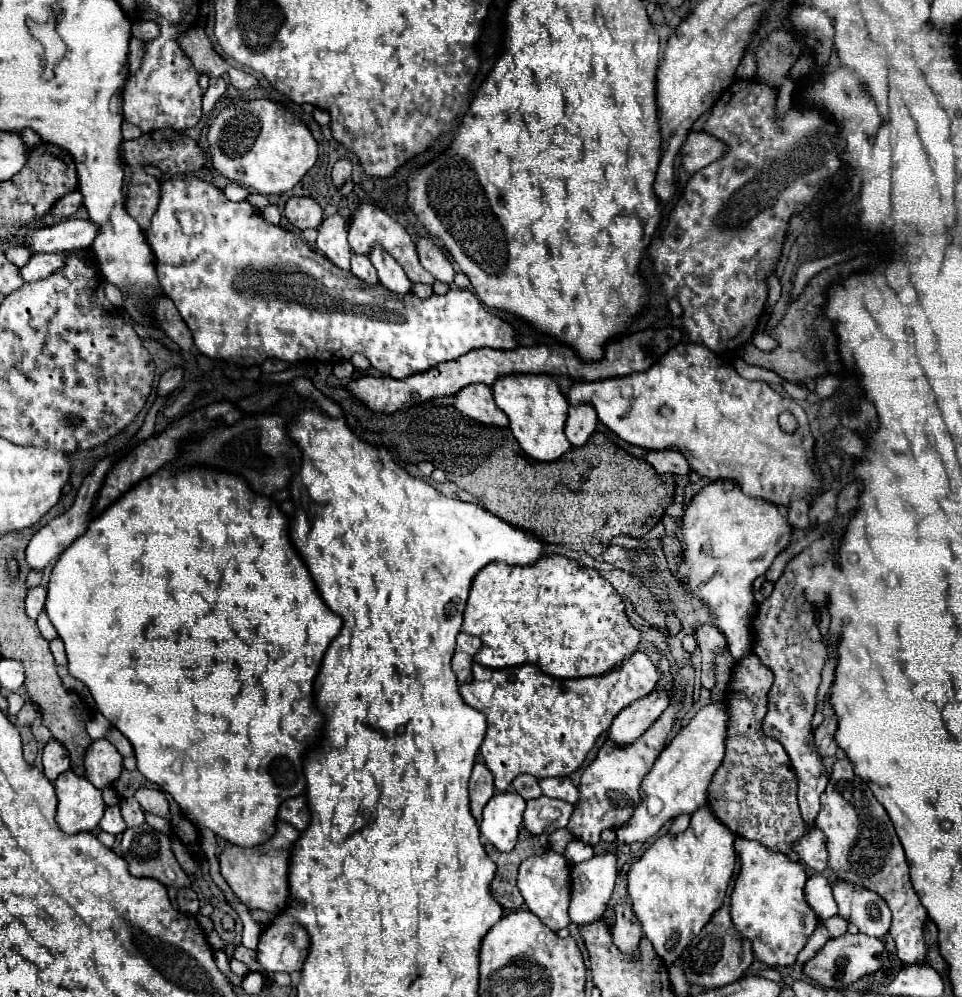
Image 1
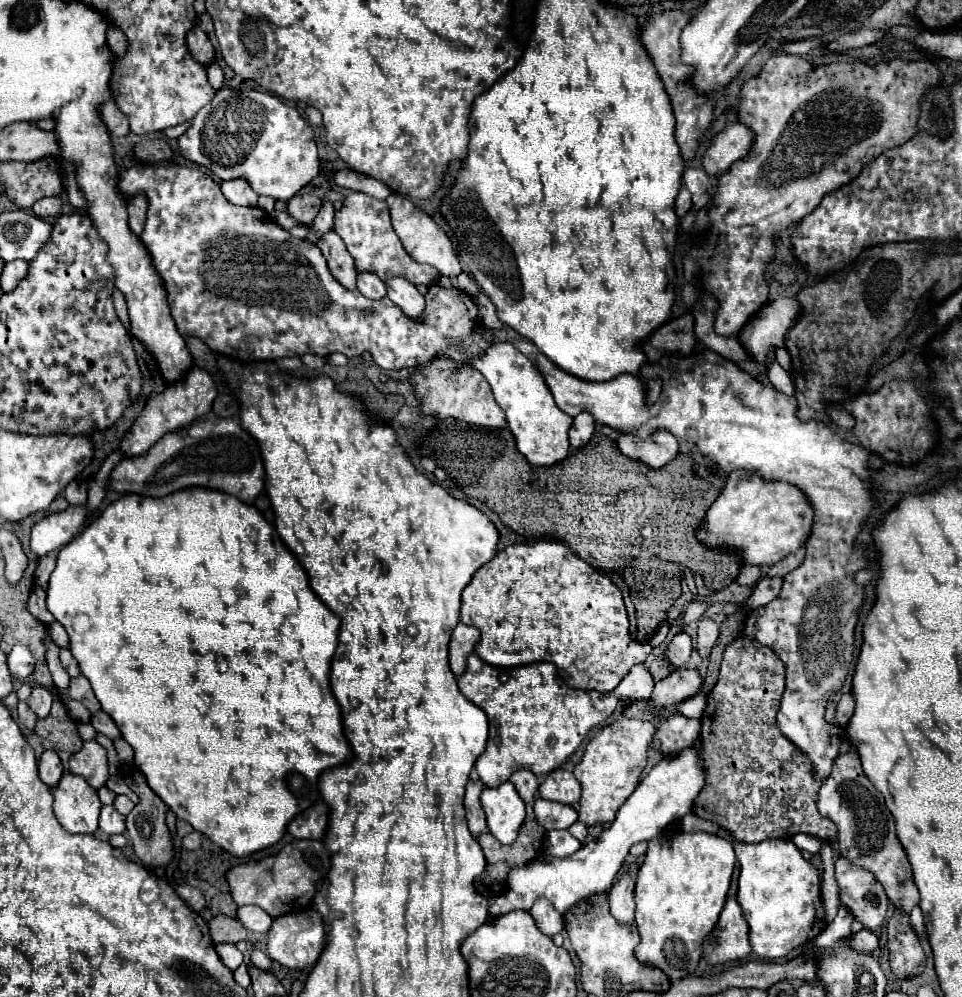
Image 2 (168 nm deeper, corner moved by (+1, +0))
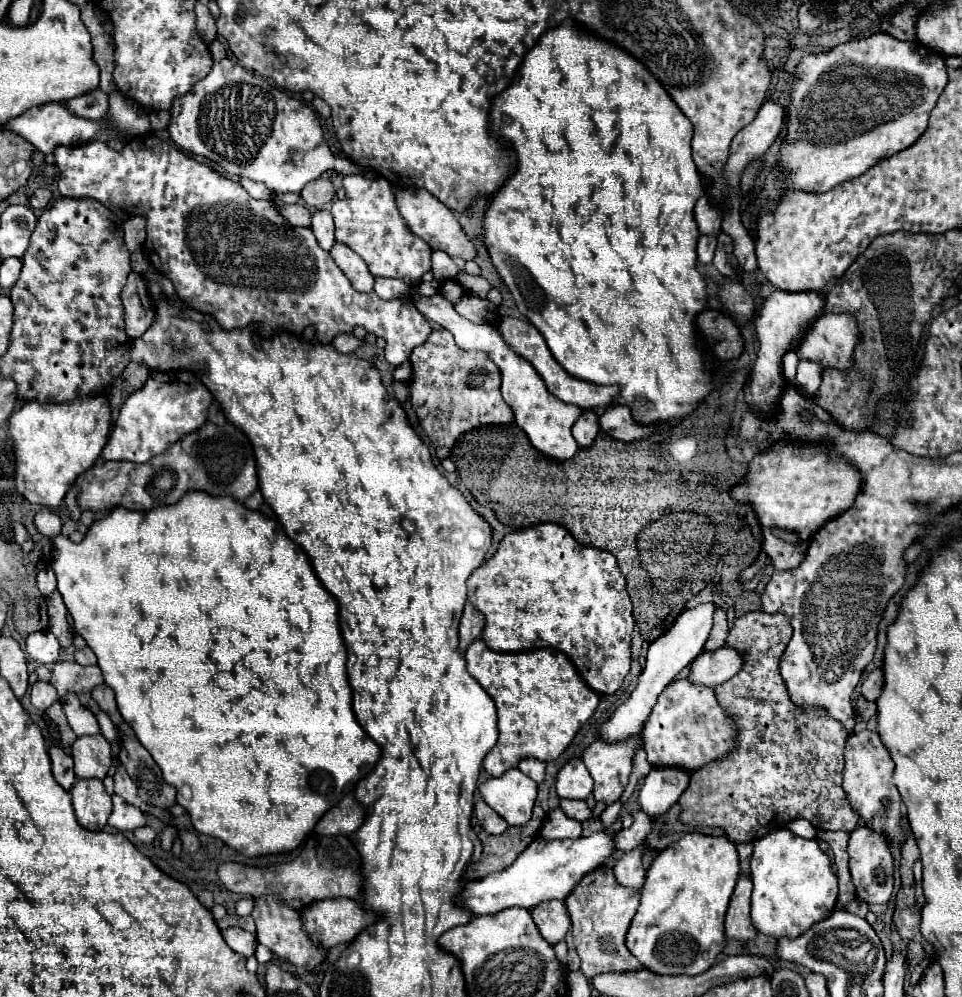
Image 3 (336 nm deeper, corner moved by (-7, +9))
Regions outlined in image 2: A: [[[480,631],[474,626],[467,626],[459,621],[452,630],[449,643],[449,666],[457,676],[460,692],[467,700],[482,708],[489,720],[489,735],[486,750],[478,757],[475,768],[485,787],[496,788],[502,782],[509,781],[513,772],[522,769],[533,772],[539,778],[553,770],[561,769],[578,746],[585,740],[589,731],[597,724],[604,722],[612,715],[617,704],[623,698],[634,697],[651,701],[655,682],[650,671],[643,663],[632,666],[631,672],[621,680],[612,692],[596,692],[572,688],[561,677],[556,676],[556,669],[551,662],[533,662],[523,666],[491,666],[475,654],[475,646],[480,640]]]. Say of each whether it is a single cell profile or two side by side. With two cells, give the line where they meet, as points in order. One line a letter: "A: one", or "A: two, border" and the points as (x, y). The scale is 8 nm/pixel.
A: two, border (474, 653), (466, 659), (463, 672), (457, 677)

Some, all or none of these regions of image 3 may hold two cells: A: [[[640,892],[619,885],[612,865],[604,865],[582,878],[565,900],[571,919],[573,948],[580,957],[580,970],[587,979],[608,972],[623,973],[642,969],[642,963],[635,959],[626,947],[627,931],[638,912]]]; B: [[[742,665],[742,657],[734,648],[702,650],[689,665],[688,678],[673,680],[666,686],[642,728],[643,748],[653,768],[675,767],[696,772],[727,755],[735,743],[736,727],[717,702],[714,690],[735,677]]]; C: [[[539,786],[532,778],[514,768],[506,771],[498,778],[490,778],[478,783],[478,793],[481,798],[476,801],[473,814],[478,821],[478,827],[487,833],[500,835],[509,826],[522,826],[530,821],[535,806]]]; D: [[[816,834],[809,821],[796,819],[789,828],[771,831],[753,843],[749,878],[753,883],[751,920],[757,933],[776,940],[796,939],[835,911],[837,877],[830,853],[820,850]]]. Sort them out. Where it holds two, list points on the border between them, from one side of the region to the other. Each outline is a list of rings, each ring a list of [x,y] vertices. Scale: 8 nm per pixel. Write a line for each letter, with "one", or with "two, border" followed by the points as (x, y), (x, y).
A: one
B: two, border (687, 679), (700, 685), (713, 690)
C: two, border (481, 798), (495, 811), (509, 825)
D: two, border (789, 827), (803, 838), (816, 840)

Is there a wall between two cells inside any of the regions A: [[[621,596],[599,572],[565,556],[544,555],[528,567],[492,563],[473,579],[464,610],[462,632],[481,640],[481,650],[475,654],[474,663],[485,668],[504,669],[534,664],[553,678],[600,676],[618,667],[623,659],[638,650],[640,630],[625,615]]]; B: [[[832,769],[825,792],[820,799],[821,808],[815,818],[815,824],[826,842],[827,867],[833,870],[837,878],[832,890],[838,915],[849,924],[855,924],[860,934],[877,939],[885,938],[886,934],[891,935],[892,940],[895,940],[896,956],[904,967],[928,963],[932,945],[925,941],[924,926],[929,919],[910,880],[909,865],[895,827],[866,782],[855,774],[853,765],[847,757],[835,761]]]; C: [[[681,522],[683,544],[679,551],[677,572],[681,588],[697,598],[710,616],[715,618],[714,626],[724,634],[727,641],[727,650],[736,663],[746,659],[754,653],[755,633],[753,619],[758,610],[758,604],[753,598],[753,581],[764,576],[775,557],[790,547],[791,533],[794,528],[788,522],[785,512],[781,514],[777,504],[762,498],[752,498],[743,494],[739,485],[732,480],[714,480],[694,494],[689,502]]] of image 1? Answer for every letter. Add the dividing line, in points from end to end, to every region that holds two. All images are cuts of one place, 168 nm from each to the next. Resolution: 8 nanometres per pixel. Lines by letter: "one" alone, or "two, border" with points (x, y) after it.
A: one
B: two, border (837, 881), (842, 880), (855, 886), (870, 889), (884, 901), (891, 912), (888, 933)
C: one

